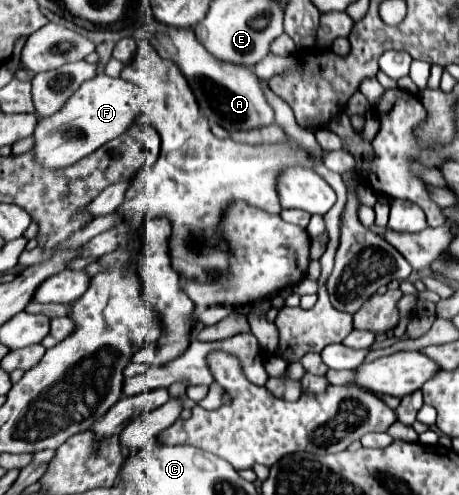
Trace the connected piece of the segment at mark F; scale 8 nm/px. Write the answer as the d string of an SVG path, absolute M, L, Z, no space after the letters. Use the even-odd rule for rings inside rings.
M96 75L86 81L60 109L50 117L42 117L36 123L36 145L32 147L36 161L48 169L62 169L74 165L76 161L88 157L104 143L120 137L128 127L136 121L138 115L144 113L144 101L140 99L140 91L130 81L120 77Z

